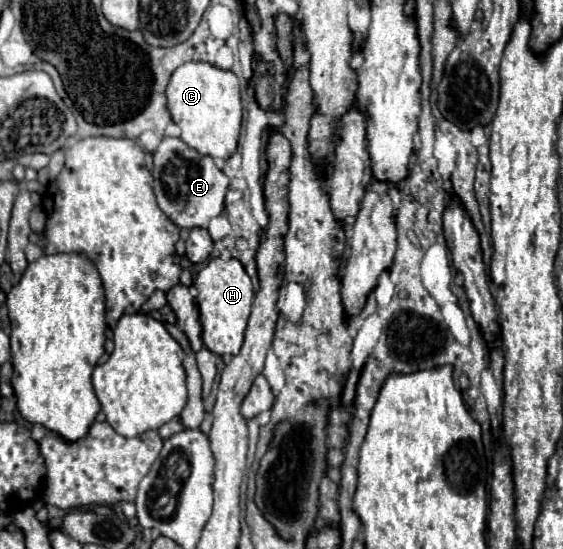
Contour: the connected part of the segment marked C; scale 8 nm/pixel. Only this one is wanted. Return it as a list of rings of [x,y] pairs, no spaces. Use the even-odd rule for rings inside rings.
[[[183,63],[169,79],[167,109],[181,127],[181,141],[201,155],[213,159],[229,159],[238,150],[241,131],[241,83],[231,71],[223,71],[211,63]]]

